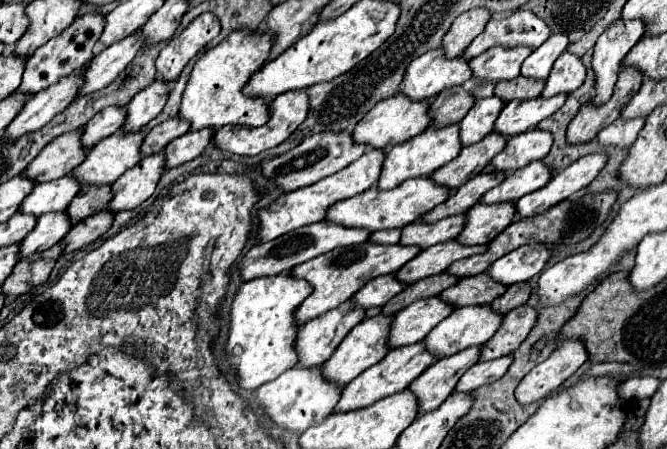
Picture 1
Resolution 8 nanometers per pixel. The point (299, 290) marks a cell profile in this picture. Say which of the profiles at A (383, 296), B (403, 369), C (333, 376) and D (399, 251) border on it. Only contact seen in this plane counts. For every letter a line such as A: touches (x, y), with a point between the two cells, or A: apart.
A: apart
B: apart
C: apart
D: touches (304, 299)

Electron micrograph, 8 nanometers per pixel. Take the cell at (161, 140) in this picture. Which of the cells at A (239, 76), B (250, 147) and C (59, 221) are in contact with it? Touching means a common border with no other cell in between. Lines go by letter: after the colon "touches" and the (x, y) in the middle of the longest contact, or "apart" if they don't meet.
A: touches (185, 121)
B: apart
C: apart

